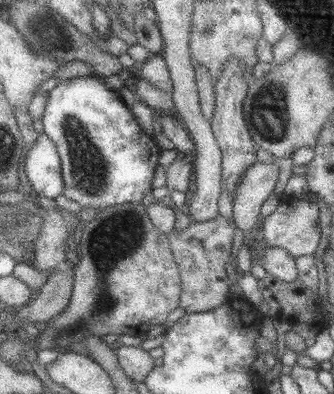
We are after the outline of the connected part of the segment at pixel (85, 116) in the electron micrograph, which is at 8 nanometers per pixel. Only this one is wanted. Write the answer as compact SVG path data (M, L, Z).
M89 74L86 76L71 77L48 91L45 111L41 119L44 125L44 133L53 140L53 143L55 143L60 155L60 160L62 161L62 178L64 181L62 194L65 195L67 199L77 201L83 209L85 209L85 207L92 207L100 212L112 205L119 205L121 203L142 203L143 197L147 195L147 192L150 189L153 189L153 184L155 183L153 178L155 177L155 168L160 163L160 155L163 150L159 145L159 140L154 139L142 130L142 127L137 123L133 112L123 101L122 95L118 90L108 89L103 83L103 80L100 80L97 75Z

